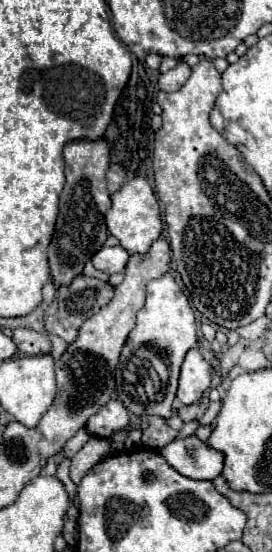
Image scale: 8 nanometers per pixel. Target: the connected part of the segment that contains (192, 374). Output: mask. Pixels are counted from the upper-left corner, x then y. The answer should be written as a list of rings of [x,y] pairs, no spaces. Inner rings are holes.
[[[198,348],[188,350],[182,372],[180,372],[180,386],[178,386],[178,398],[184,404],[192,404],[202,398],[202,394],[210,388],[212,372],[210,364],[202,358]]]

